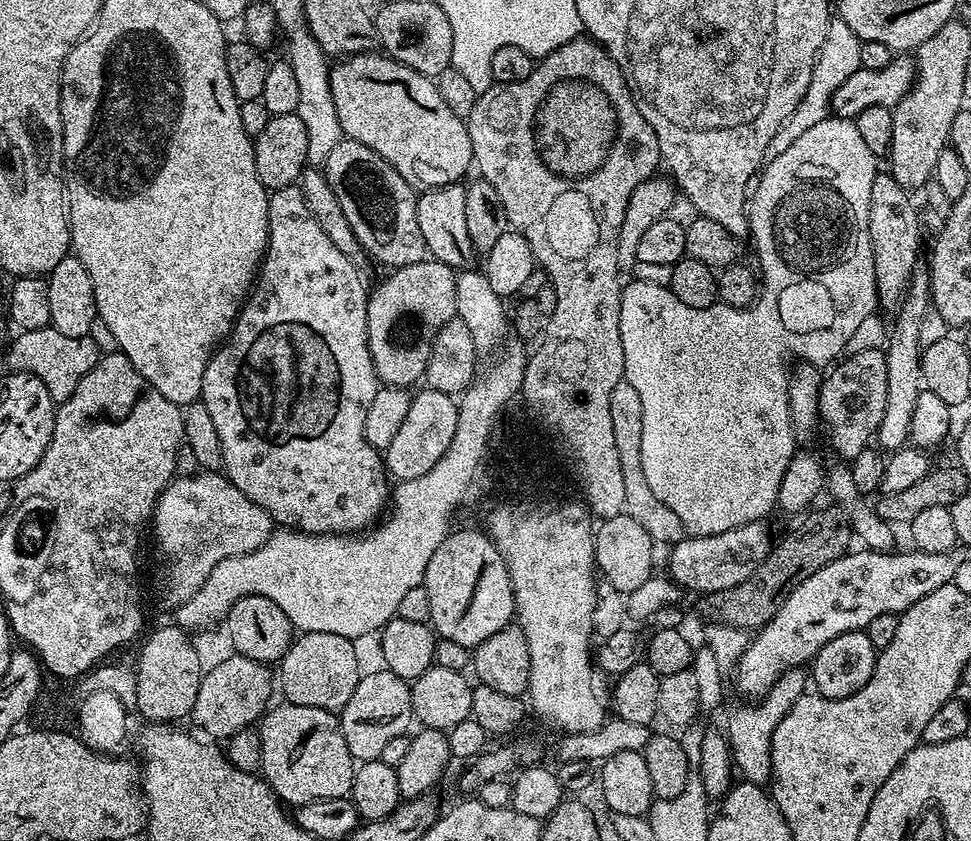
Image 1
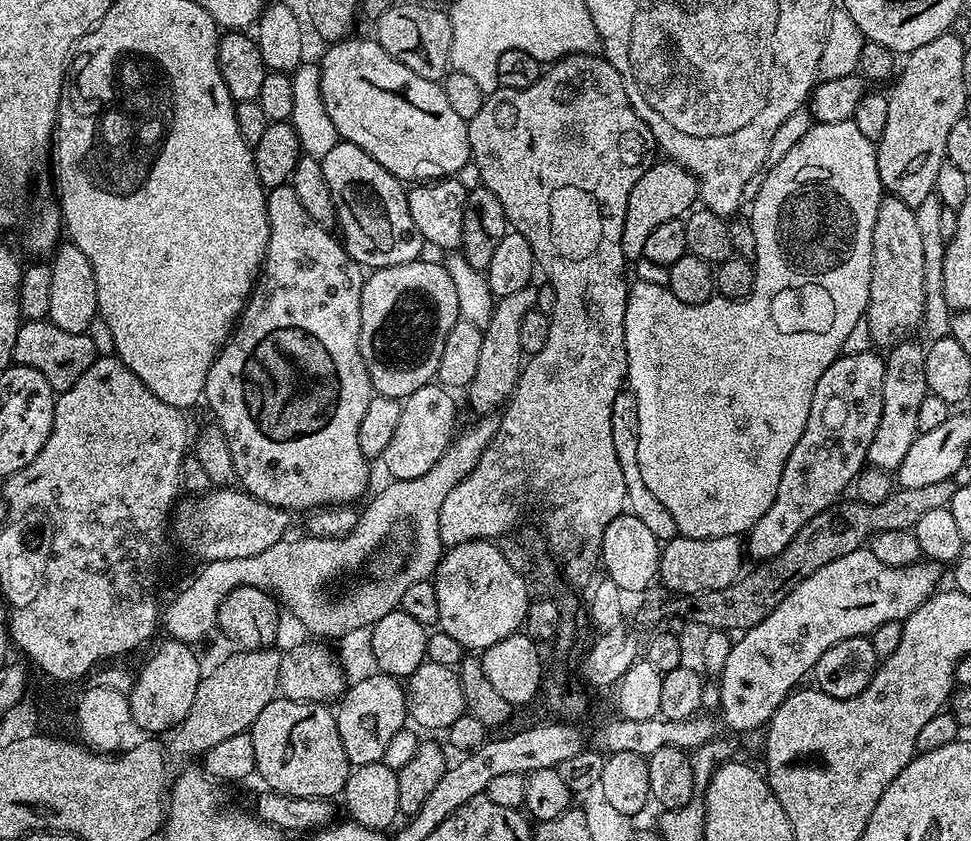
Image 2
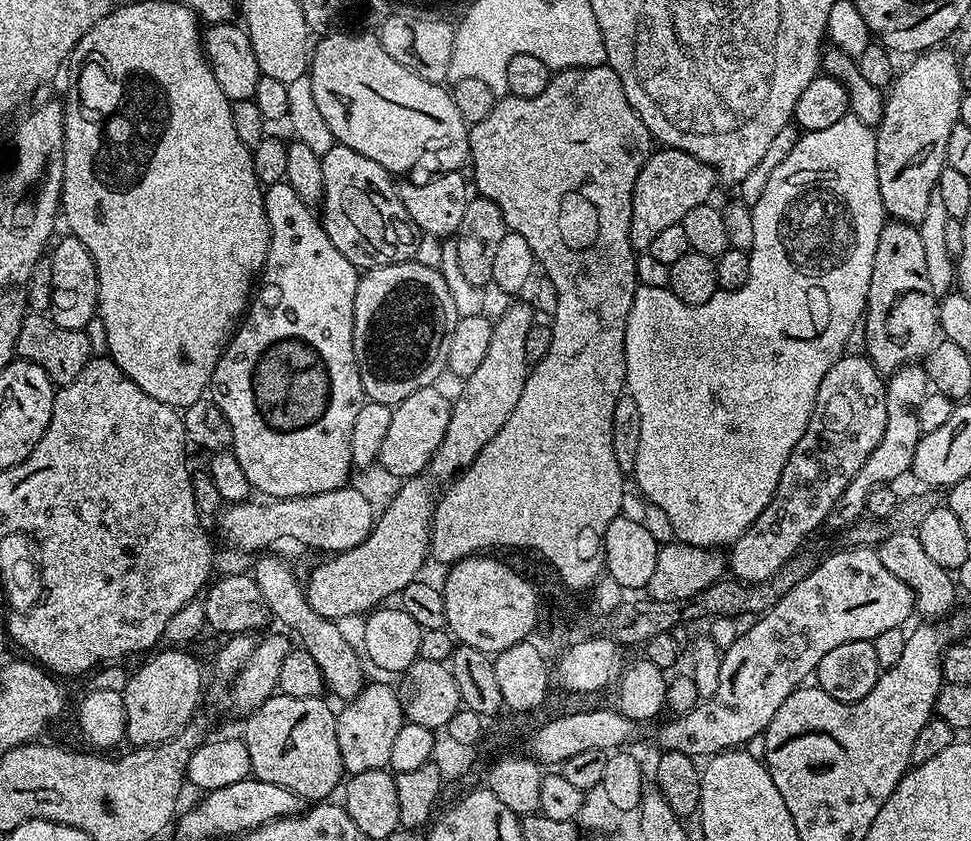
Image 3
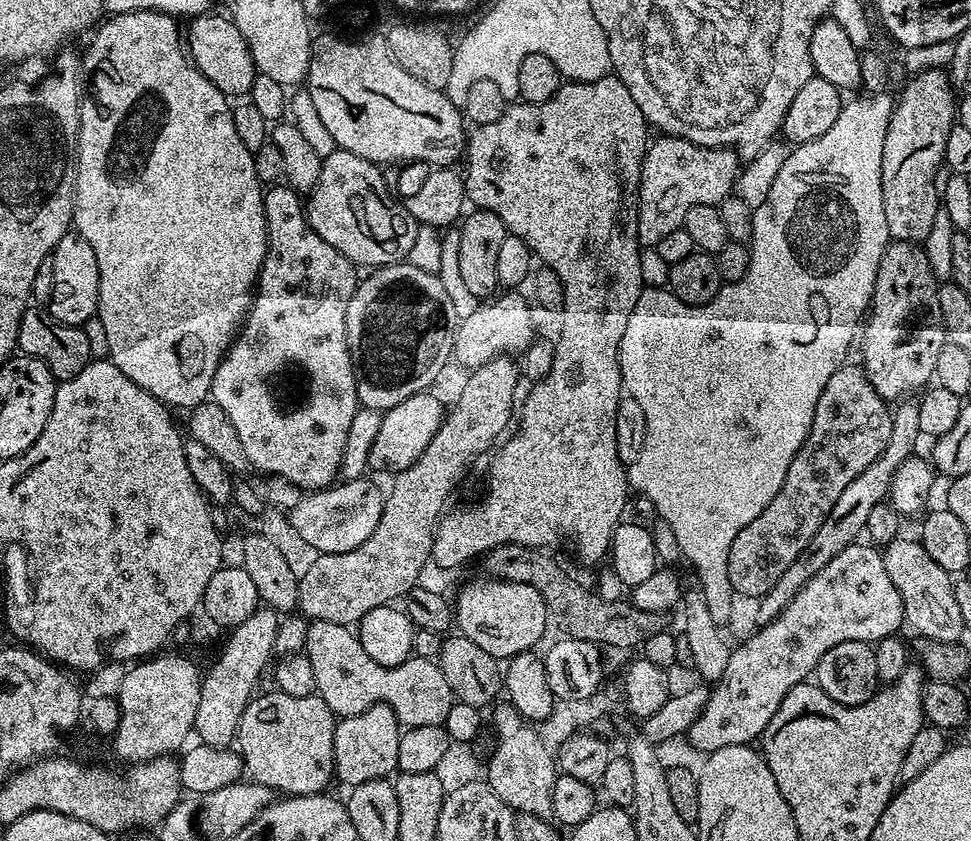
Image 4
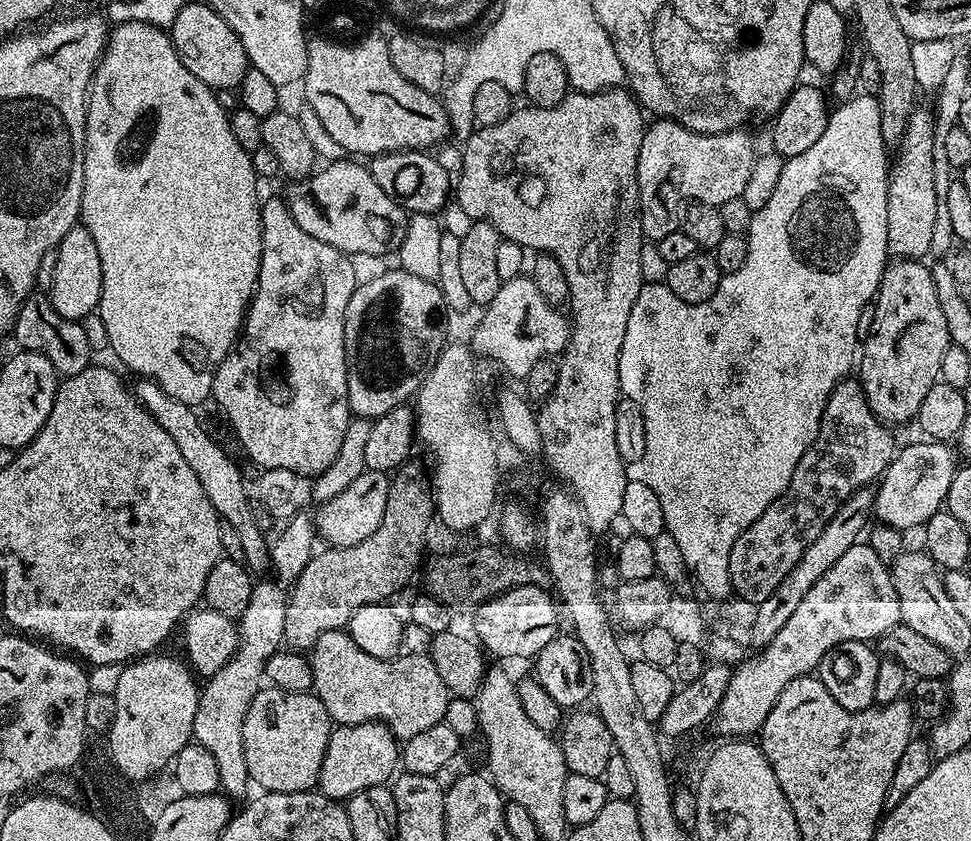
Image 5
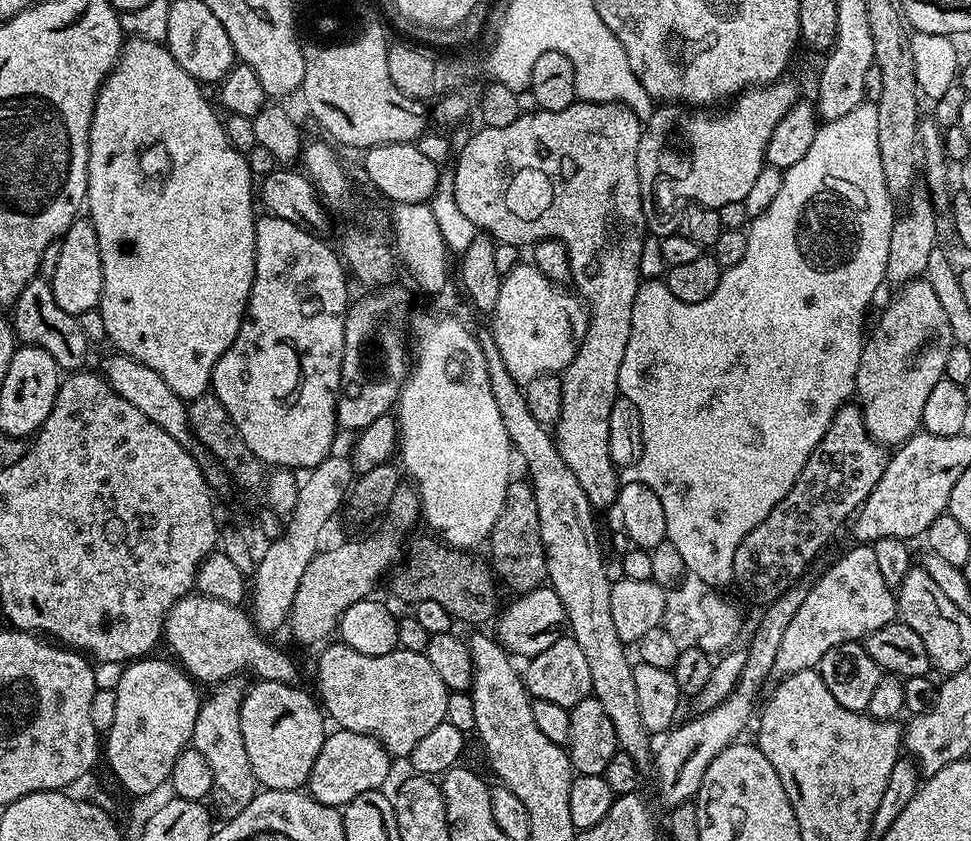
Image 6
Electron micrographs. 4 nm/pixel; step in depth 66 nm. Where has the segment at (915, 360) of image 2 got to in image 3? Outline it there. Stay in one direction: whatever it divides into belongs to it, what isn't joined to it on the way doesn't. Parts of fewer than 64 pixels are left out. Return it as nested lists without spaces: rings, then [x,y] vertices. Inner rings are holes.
[[[923,363],[904,364],[887,377],[884,385],[886,390],[886,430],[882,433],[882,442],[874,446],[874,454],[866,458],[862,470],[854,474],[850,486],[842,490],[842,498],[830,510],[826,524],[827,527],[843,529],[854,520],[861,519],[865,515],[864,507],[866,498],[870,498],[870,490],[895,485],[899,476],[908,476],[912,471],[914,462],[914,450],[921,438],[920,423],[918,422],[918,409],[926,394],[930,391],[928,375]]]

